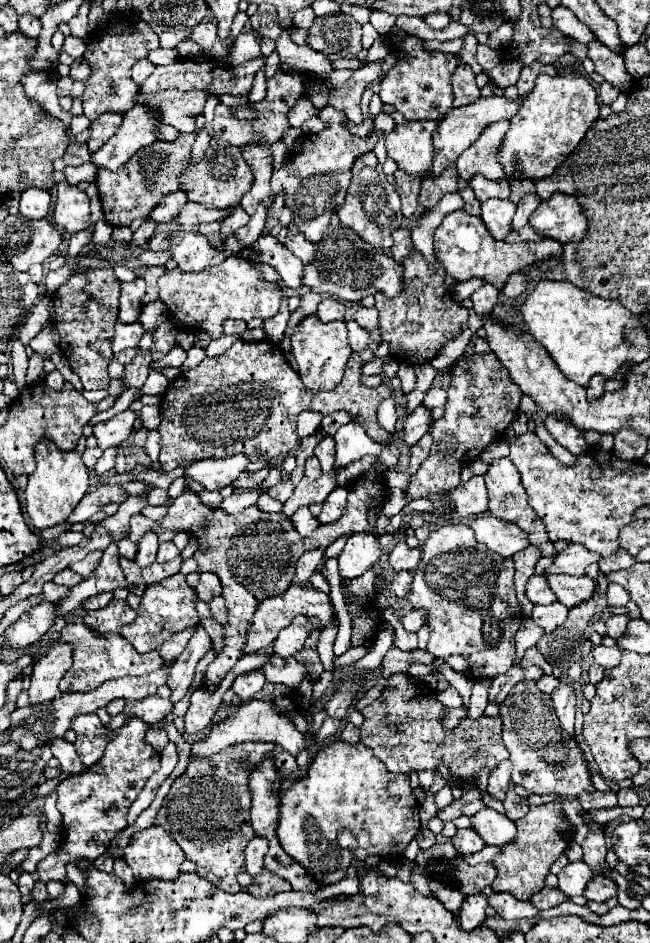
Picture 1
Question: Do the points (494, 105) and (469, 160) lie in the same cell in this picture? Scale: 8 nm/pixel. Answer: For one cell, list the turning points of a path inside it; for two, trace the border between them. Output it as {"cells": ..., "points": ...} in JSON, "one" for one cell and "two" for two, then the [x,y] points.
{"cells":"two","points":[[455,163],[457,158],[481,137],[487,126],[501,120],[510,121]]}

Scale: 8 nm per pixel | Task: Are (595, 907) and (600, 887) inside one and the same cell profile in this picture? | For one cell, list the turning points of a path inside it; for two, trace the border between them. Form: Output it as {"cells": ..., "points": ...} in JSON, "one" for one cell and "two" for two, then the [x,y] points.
{"cells":"two","points":[[588,901],[606,902],[609,898],[617,897]]}

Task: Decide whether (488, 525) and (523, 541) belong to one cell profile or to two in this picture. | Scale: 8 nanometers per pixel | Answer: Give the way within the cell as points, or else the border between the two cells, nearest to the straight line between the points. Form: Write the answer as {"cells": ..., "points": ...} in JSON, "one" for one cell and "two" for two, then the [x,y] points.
{"cells":"one","points":[[488,534]]}

